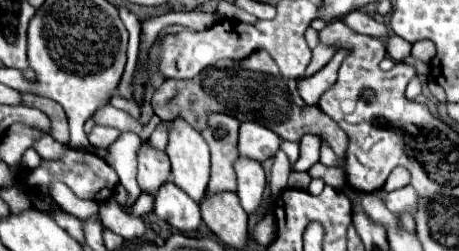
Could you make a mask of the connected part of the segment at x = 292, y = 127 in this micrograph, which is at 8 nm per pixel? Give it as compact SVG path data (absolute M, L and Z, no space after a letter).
M256 51L244 61L222 59L216 65L200 71L198 77L192 77L188 81L184 79L164 81L152 95L152 109L164 121L182 117L190 125L206 125L208 113L228 113L238 121L256 121L278 133L284 141L298 143L306 133L320 135L328 141L336 155L346 153L348 143L346 133L340 131L340 127L328 115L324 115L320 107L300 109L292 101L288 85L284 77L280 77L278 65L264 51Z

